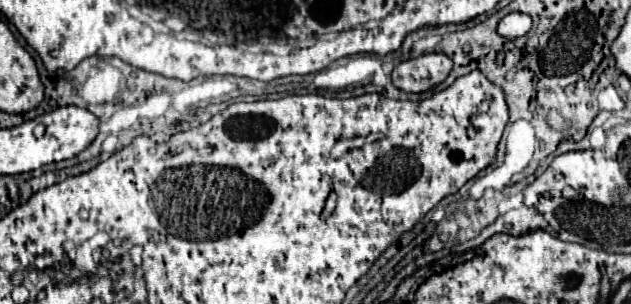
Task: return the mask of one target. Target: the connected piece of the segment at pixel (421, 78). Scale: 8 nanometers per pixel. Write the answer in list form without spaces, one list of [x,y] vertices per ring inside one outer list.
[[[428,53],[402,61],[392,71],[394,87],[408,93],[424,93],[442,83],[452,69],[452,61],[442,53]]]

